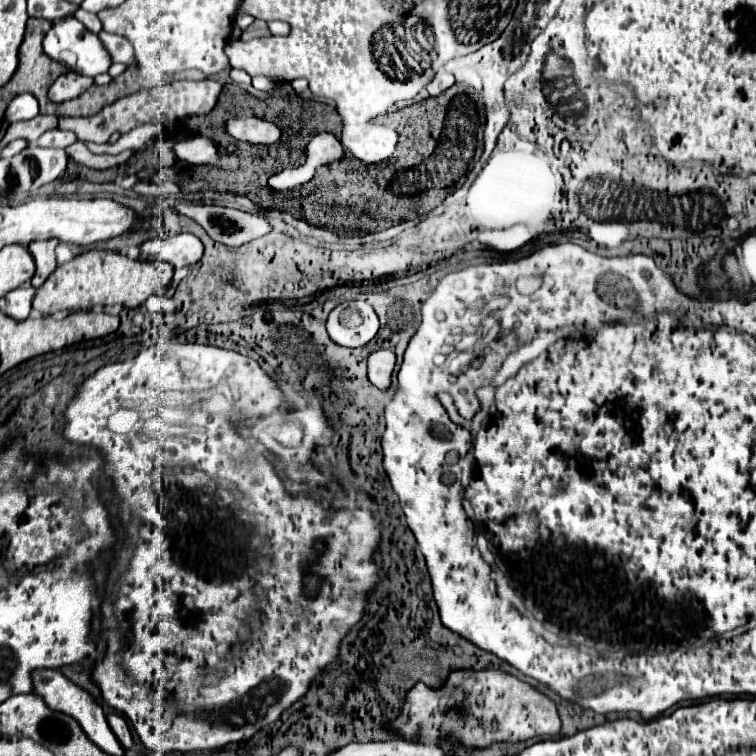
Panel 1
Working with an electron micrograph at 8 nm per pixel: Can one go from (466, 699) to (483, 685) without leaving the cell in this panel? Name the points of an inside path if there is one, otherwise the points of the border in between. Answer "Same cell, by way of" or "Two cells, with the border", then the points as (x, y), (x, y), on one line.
Same cell, by way of (475, 690)

